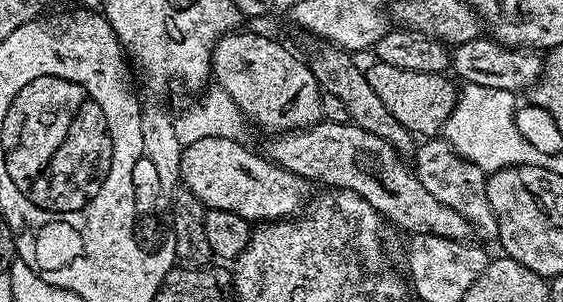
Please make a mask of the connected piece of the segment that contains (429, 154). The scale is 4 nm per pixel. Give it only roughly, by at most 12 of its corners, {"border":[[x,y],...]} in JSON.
{"border":[[444,138],[418,148],[412,167],[436,202],[497,241],[487,173]]}

